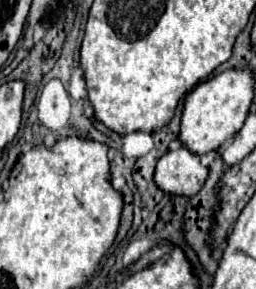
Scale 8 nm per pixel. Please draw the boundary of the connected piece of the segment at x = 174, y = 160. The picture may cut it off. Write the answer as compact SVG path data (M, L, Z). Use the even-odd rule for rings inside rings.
M182 145L158 161L154 181L166 193L192 197L202 189L208 173L210 169L200 163L200 157Z

